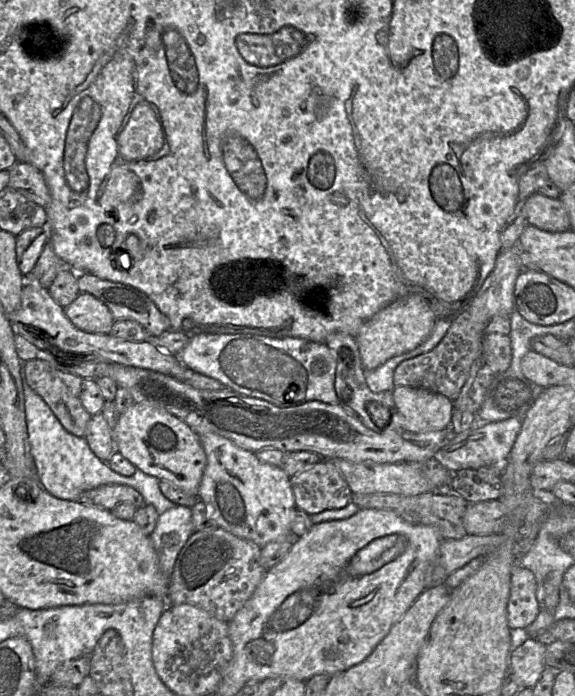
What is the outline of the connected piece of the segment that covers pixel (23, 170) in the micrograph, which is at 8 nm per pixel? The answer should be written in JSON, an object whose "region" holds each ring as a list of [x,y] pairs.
{"region":[[[16,162],[9,170],[8,186],[46,209],[50,192],[43,174],[27,162]]]}

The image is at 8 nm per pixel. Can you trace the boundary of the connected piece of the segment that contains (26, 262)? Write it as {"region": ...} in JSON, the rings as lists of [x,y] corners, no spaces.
{"region":[[[49,227],[28,228],[16,236],[16,261],[22,275],[33,270],[49,239]]]}

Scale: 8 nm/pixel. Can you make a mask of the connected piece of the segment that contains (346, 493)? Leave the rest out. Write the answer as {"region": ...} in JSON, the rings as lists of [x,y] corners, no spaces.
{"region":[[[326,459],[291,476],[290,483],[295,507],[309,515],[341,509],[352,498],[347,482],[332,461]]]}

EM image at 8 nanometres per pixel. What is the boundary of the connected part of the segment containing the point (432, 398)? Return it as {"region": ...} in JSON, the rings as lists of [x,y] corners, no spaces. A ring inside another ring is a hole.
{"region":[[[395,386],[392,396],[403,430],[425,433],[450,428],[454,407],[448,397],[406,386]]]}

